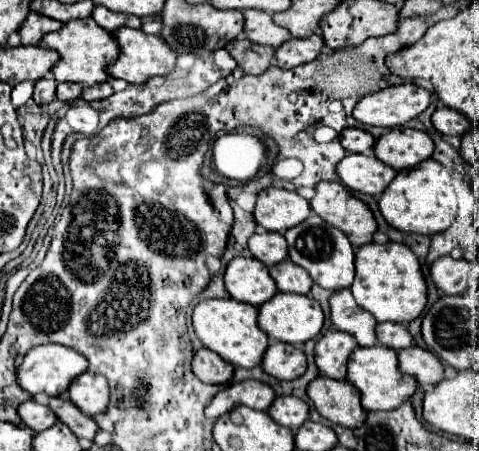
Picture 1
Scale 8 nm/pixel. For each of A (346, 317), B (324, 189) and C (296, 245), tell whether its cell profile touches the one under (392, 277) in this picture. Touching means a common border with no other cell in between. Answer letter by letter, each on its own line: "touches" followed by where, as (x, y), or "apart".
A: touches (361, 306)
B: touches (364, 245)
C: touches (354, 269)

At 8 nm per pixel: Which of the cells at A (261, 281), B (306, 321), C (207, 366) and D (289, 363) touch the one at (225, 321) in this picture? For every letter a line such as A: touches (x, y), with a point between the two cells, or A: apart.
A: touches (244, 302)
B: touches (260, 327)
C: touches (220, 356)
D: touches (265, 352)

